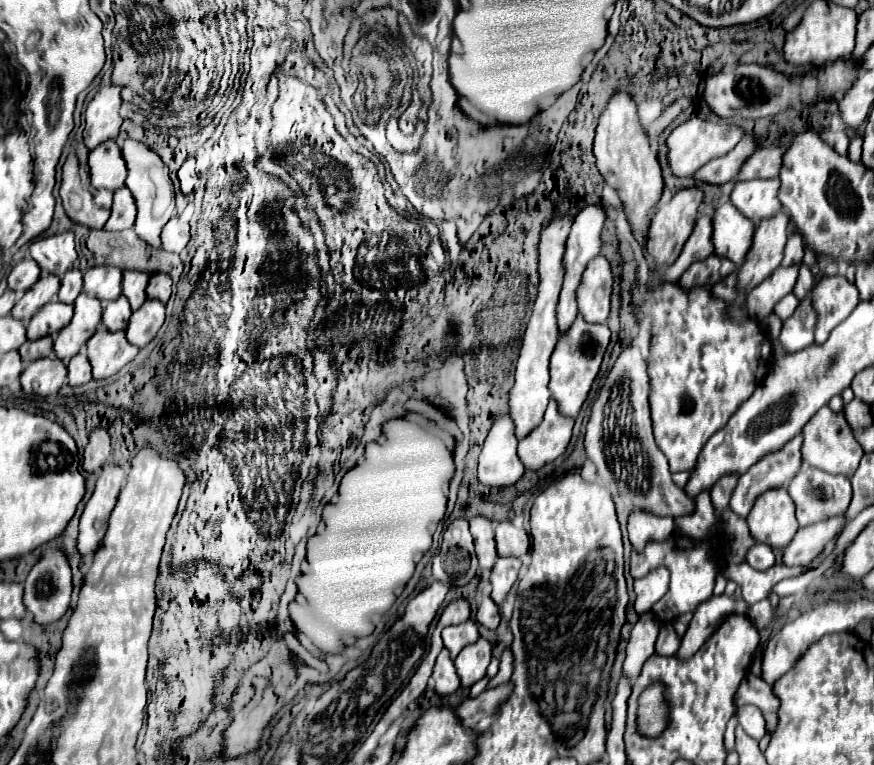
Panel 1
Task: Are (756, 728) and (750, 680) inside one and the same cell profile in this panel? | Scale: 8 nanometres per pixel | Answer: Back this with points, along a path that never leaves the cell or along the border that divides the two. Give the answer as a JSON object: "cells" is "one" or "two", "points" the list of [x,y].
{"cells":"two","points":[[737,709],[747,705],[757,706],[764,715],[768,732]]}

